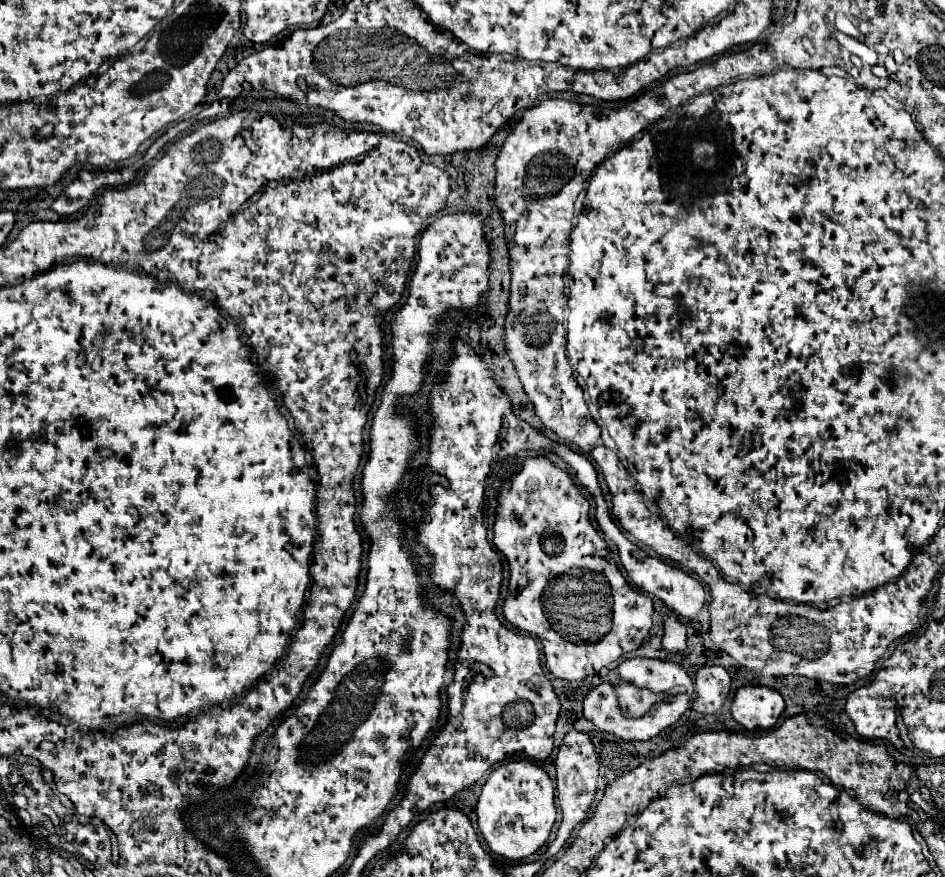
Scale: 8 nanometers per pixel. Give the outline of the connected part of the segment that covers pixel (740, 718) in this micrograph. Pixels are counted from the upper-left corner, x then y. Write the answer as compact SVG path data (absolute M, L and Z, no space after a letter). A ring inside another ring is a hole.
M742 686L734 694L732 716L746 730L768 730L784 710L782 696L766 686Z

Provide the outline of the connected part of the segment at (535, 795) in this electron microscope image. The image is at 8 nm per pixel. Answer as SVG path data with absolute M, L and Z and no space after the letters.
M516 760L498 766L488 776L476 804L478 828L488 848L504 858L522 860L540 850L556 821L554 786L544 768L530 760Z

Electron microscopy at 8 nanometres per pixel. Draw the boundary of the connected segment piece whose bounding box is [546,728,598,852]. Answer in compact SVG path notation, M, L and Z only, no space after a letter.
M572 728L564 736L562 746L558 748L558 756L556 756L556 790L558 790L559 804L562 808L562 822L556 832L558 838L552 842L552 846L546 852L560 852L566 840L570 838L572 830L586 820L592 800L596 796L596 780L598 780L598 756L594 752L590 734L578 732Z

